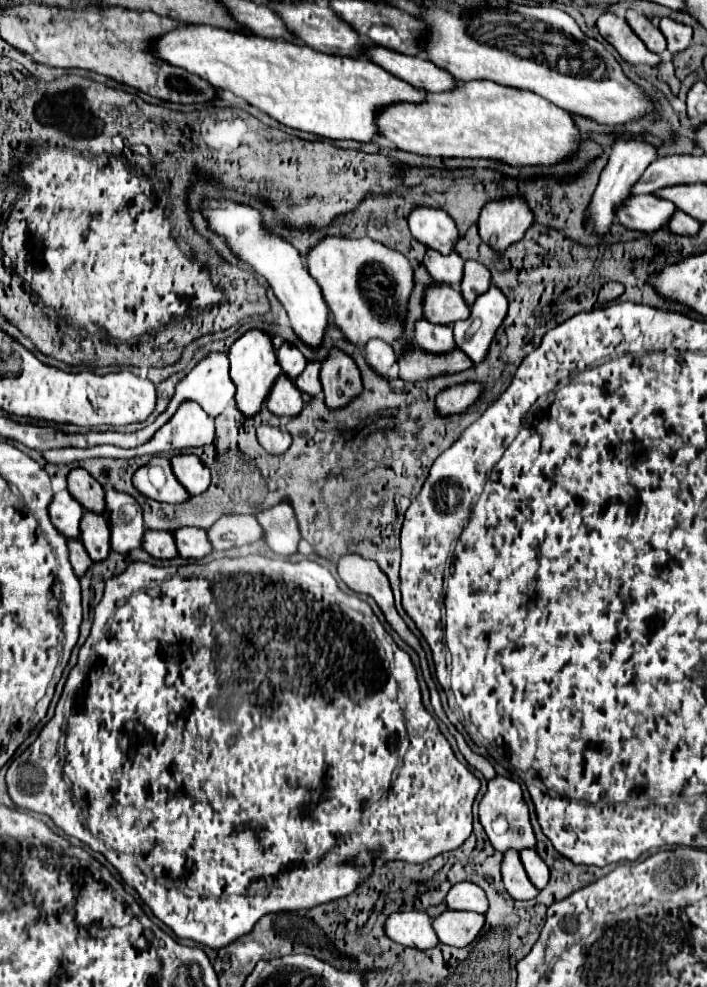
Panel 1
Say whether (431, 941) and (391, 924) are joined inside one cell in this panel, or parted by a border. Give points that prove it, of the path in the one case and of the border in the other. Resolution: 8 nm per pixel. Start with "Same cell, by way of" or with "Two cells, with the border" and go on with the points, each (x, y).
Same cell, by way of (411, 929)

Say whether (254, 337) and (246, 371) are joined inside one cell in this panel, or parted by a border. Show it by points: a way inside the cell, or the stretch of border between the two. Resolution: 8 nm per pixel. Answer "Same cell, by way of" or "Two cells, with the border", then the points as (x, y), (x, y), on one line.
Same cell, by way of (251, 355)

